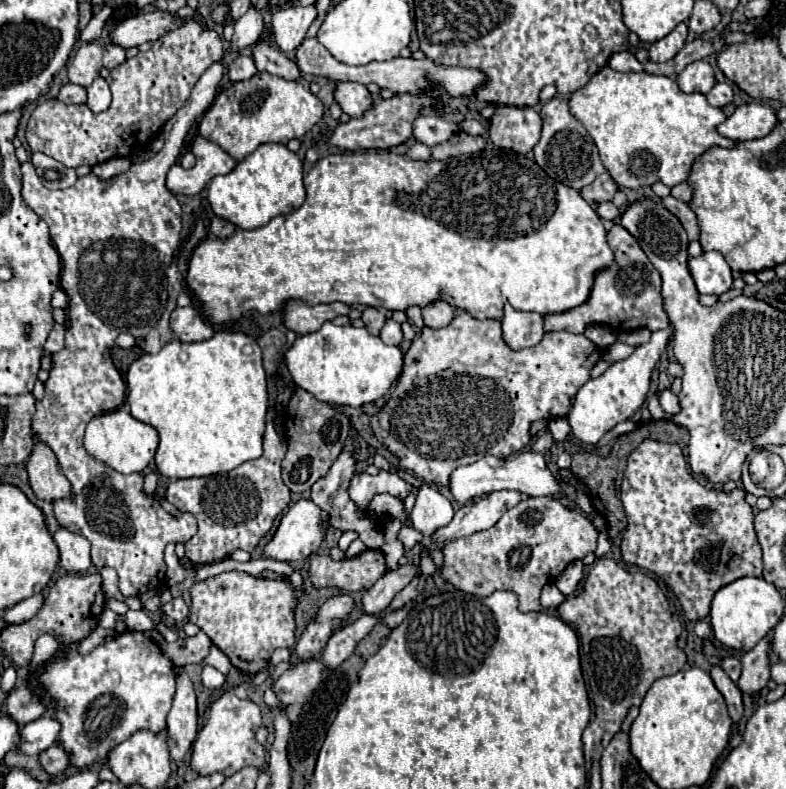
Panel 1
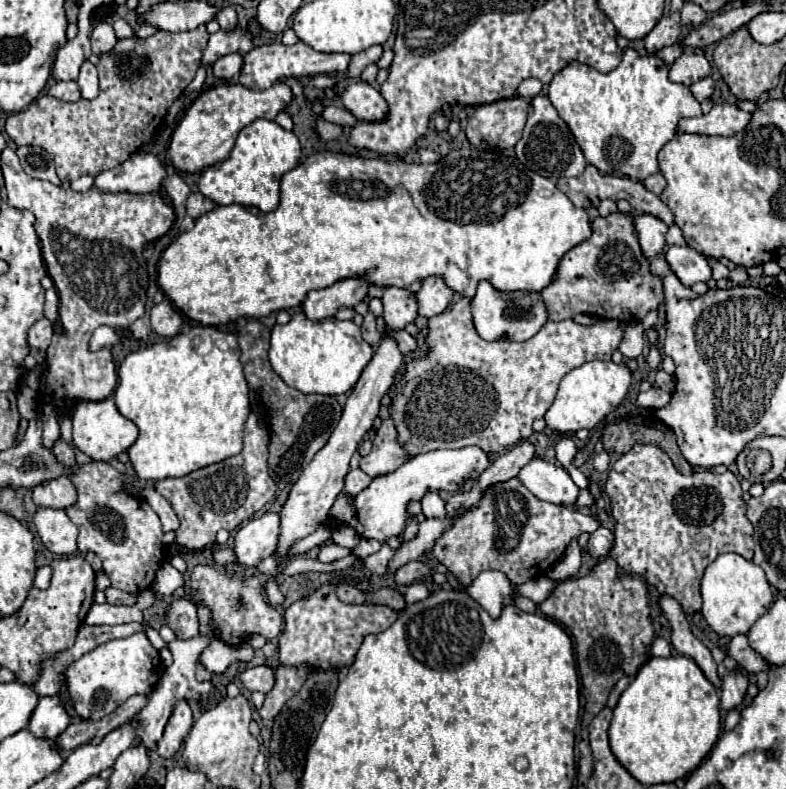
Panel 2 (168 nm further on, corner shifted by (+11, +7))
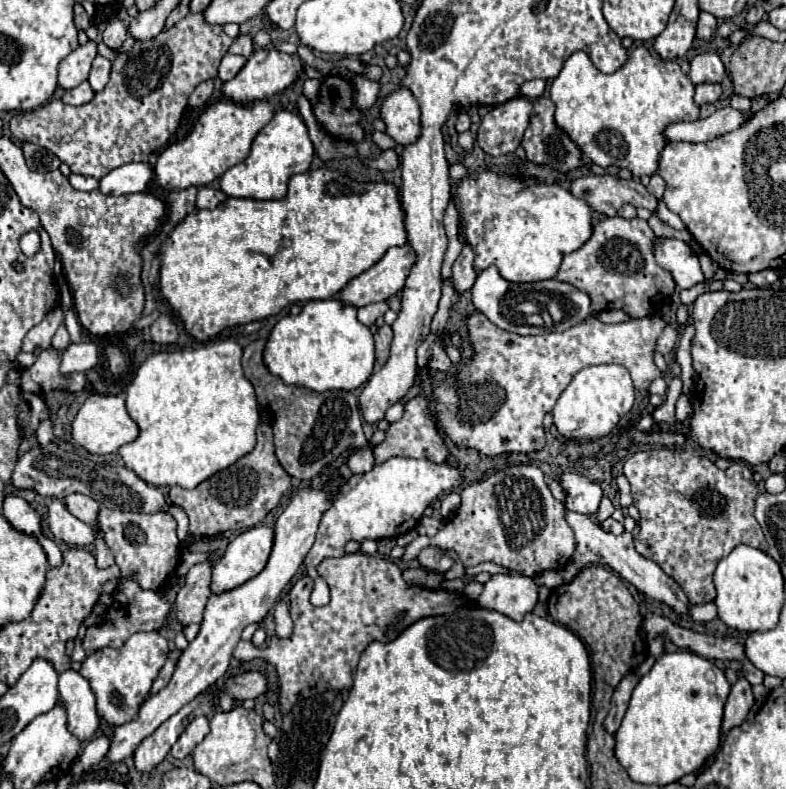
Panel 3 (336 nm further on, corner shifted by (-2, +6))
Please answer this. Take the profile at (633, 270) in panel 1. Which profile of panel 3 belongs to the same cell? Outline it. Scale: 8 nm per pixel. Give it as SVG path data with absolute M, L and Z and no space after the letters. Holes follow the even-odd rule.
M622 216L604 218L594 226L592 238L582 248L564 256L556 278L572 284L580 292L586 292L590 296L592 314L602 312L602 310L624 310L632 318L654 316L660 310L662 302L672 298L674 288L676 288L672 274L668 270L660 268L654 258L654 242L656 242L656 234L652 232L652 228L648 226L646 220L640 220L640 218L626 220Z

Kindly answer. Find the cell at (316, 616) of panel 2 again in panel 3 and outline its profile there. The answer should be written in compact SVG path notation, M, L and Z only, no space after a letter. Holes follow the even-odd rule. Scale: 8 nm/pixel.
M360 552L322 560L318 574L330 586L332 600L328 606L316 608L310 604L308 596L312 592L312 578L302 576L290 590L290 614L294 620L292 636L288 640L272 638L266 648L258 648L252 642L240 640L234 650L234 658L240 662L260 658L278 670L282 688L282 714L288 712L298 698L314 696L328 688L350 688L360 654L364 652L366 644L370 644L370 640L390 642L424 616L450 614L468 604L464 596L454 592L408 586L402 578L402 570L392 560Z

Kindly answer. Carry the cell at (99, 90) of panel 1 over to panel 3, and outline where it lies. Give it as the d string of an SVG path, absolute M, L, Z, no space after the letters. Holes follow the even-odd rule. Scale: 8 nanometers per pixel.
M96 56L96 60L92 62L92 70L90 70L90 86L94 92L102 92L104 86L108 84L108 78L110 78L110 60L102 58L102 56Z

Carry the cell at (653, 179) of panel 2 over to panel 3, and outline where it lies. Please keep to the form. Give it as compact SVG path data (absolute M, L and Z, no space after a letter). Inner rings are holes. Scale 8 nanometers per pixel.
M654 174L652 178L650 178L650 184L648 184L648 190L660 200L662 198L662 194L664 194L664 190L666 190L666 182L662 180L662 176L658 176L658 174Z

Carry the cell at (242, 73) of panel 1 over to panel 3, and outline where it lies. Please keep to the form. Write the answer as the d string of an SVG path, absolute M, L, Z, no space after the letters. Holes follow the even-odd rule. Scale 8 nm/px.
M226 54L226 56L222 58L222 62L220 62L220 68L218 68L220 80L224 80L224 82L232 80L232 78L244 68L244 64L246 64L246 58L244 58L244 56L232 56L232 54Z

